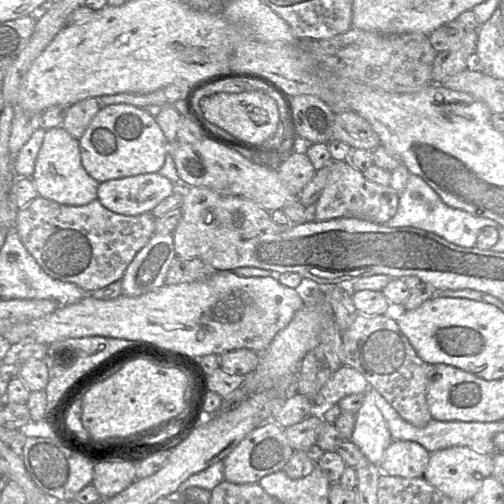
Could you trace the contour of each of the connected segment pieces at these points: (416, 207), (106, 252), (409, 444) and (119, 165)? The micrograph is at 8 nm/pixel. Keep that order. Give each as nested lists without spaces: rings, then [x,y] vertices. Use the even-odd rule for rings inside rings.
[[[409,173],[406,187],[398,197],[397,211],[385,223],[388,227],[412,226],[435,233],[458,246],[474,247],[477,235],[483,227],[492,226],[497,229],[500,225],[490,218],[474,216],[461,209],[448,206],[421,177],[412,173]]]
[[[37,196],[19,210],[13,228],[45,273],[54,279],[73,283],[91,294],[111,283],[121,281],[128,265],[155,233],[156,219],[152,212],[136,216],[114,213],[105,208],[98,199],[83,206],[69,206]]]
[[[392,440],[384,451],[379,469],[383,474],[402,478],[422,477],[430,453],[412,441]]]
[[[130,104],[102,107],[78,140],[81,162],[98,183],[159,172],[168,153],[168,140],[148,111]]]

